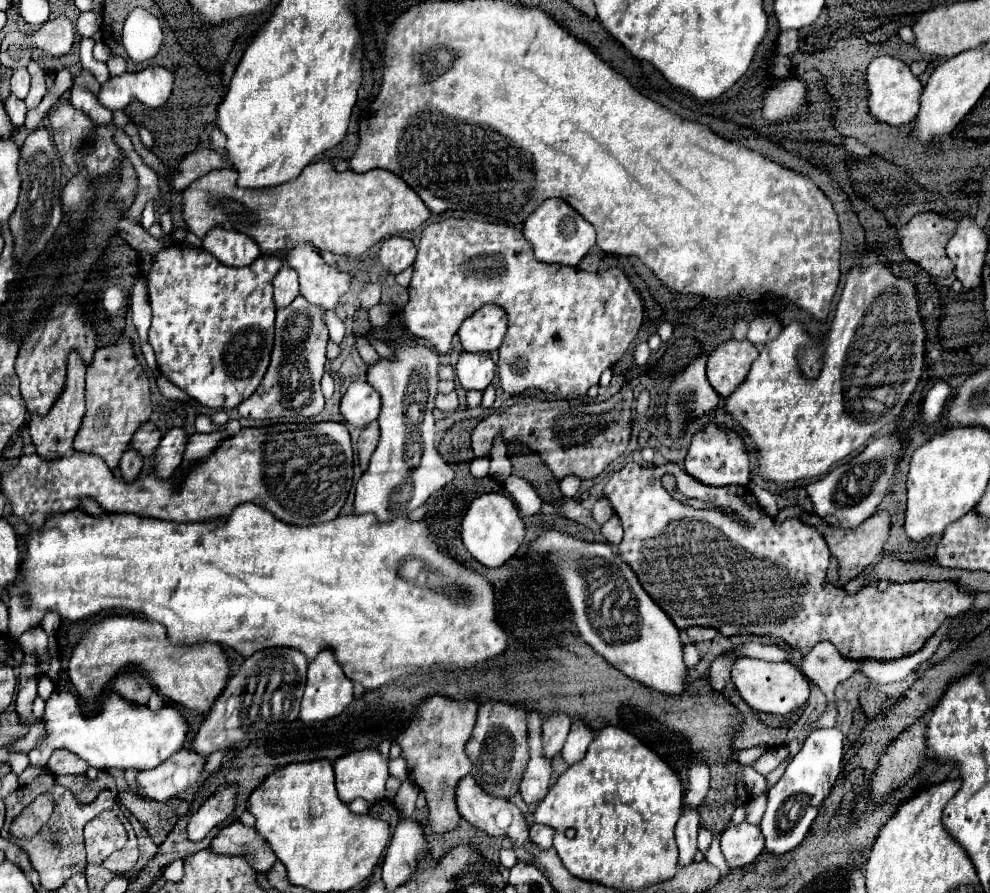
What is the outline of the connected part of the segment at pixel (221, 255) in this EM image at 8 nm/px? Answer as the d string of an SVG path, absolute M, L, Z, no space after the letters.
M222 226L212 228L212 232L204 236L202 248L212 252L212 256L216 256L226 266L248 266L260 256L260 250L252 238Z

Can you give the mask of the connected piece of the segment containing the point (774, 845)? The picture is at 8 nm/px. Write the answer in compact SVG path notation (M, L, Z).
M838 728L814 730L800 752L790 760L784 776L768 790L768 808L762 818L762 834L766 838L766 852L782 856L794 850L810 830L818 808L830 794L840 768L842 768L842 740L844 734Z

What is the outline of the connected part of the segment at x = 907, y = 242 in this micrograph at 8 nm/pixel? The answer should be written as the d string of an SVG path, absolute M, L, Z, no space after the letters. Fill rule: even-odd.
M916 214L902 228L902 250L930 276L950 276L954 264L948 260L944 248L954 234L954 228L956 222L944 214Z

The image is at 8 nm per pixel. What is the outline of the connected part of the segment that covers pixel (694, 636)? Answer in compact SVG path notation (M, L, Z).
M692 626L686 630L690 642L704 642L704 640L712 640L716 636L714 628L700 628L700 626Z

